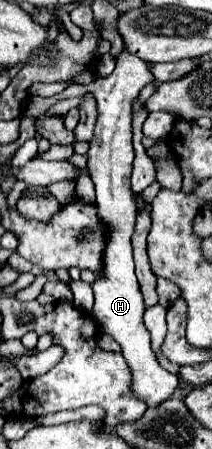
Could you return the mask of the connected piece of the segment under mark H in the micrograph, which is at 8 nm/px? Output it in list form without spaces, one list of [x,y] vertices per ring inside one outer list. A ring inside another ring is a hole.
[[[122,52],[116,60],[114,72],[108,78],[98,78],[88,85],[69,84],[66,90],[50,98],[33,96],[26,102],[23,116],[37,118],[44,115],[59,100],[82,97],[85,93],[94,94],[98,102],[96,130],[90,140],[90,150],[86,156],[88,156],[88,176],[92,178],[94,188],[96,188],[98,216],[110,226],[110,236],[108,236],[106,254],[104,254],[104,276],[92,284],[94,298],[96,298],[92,316],[100,324],[102,332],[110,334],[122,346],[122,354],[134,374],[134,382],[132,382],[134,394],[146,400],[148,406],[158,406],[160,402],[164,402],[166,398],[174,394],[174,388],[178,386],[178,378],[158,364],[150,348],[150,332],[146,330],[144,320],[142,320],[144,300],[138,290],[134,260],[132,260],[132,250],[130,250],[130,234],[134,232],[134,222],[136,222],[136,202],[130,190],[130,174],[132,174],[132,160],[134,160],[132,126],[130,126],[132,100],[152,80],[154,76],[150,72],[148,62],[142,62],[140,58],[134,58]],[[92,152],[94,152],[94,176],[92,176]]]

